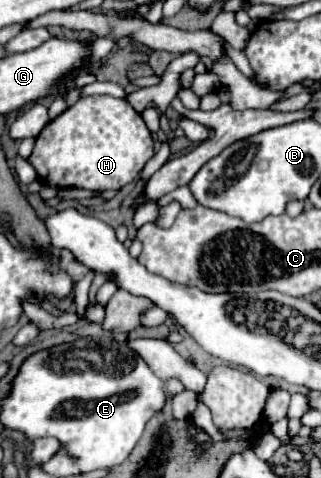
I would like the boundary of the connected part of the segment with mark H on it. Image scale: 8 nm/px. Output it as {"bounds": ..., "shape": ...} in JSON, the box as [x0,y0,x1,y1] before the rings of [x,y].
{"bounds":[27,96,153,190],"shape":[[[85,96],[41,130],[27,162],[51,188],[121,190],[139,178],[153,154],[151,132],[129,102],[113,96]]]}

